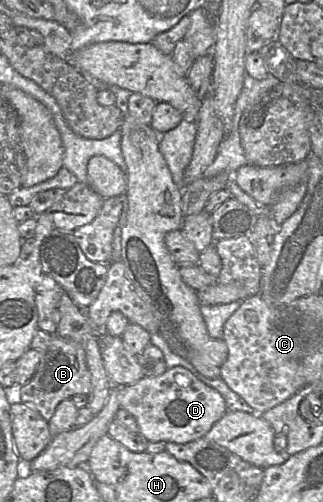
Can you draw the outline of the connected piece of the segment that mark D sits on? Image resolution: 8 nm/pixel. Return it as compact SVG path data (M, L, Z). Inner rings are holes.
M180 366L119 388L119 404L135 417L139 433L148 442L187 443L202 438L228 411L224 398L217 390Z

